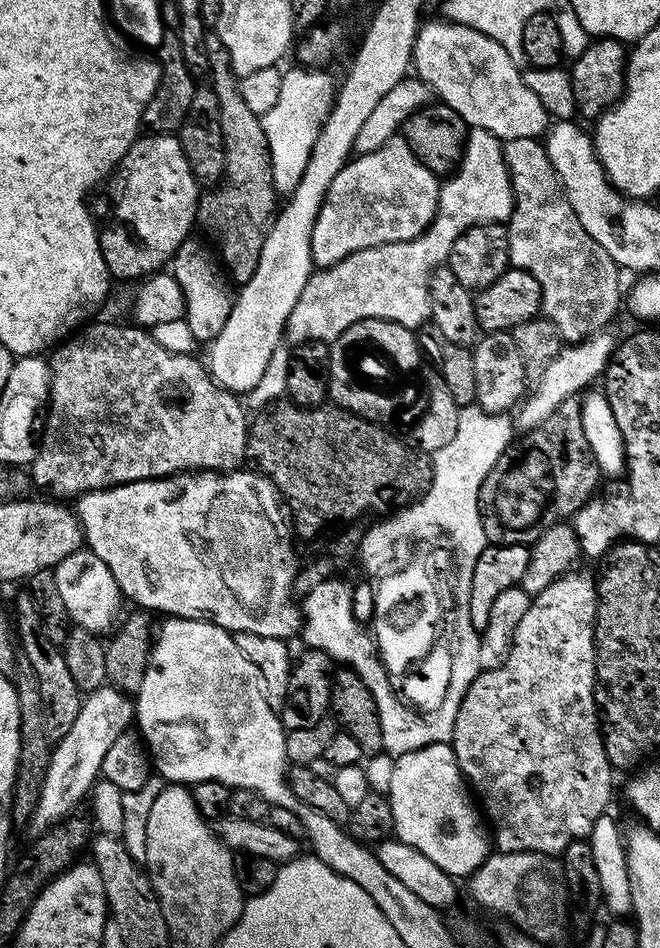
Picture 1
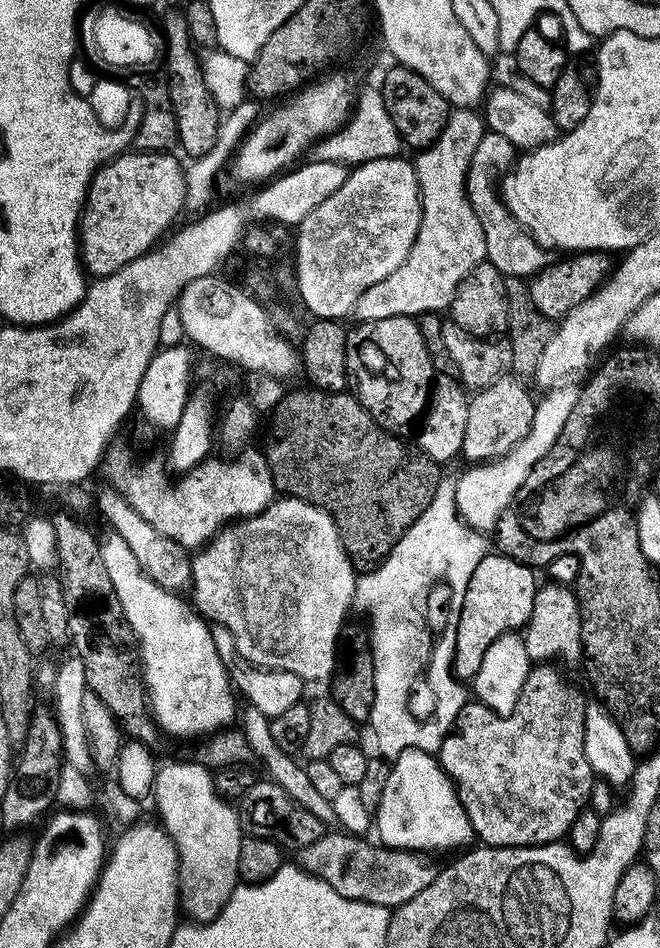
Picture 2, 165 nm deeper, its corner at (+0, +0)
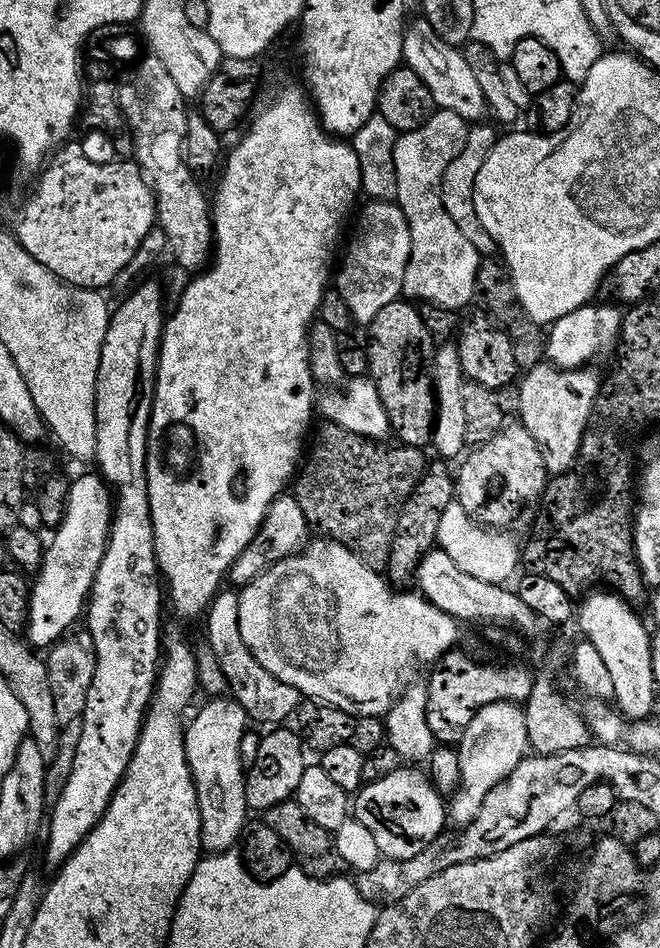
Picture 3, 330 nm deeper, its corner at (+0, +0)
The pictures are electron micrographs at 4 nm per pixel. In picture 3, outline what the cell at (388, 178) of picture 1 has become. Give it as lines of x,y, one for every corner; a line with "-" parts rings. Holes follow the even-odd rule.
369,199
369,204
360,212
356,229
348,240
348,249
343,249
339,261
340,273
335,273
334,288
340,291
340,300
361,326
372,323
374,314
382,306
390,306
404,290
406,262
410,258
410,226
402,210
392,200

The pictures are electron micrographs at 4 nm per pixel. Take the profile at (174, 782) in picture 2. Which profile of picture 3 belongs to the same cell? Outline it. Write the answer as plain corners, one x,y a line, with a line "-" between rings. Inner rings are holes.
208,698
196,712
196,717
187,721
184,730
184,749
186,762
192,771
192,781
198,794
198,810
200,811
200,842
203,851
208,854
227,852
239,841
240,831
244,829
250,816
246,802
246,765
240,760
240,743
250,721
243,706
231,698

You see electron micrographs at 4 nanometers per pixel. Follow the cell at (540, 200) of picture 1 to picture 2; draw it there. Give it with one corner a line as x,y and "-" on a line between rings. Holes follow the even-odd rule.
485,131
482,142
474,149
474,158
470,158
468,171
468,200
472,203
474,214
478,214
478,222
482,222
482,234
486,234
487,263
499,265
500,256
504,259
502,271
505,277
528,278
540,271
546,263
545,249
528,235
520,223
510,214
498,191
502,183
502,174
512,167
518,150
502,134

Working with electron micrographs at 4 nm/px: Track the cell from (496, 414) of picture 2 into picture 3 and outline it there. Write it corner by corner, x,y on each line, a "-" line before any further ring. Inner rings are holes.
518,420
509,421
504,428
496,433
481,446
473,447
462,459
459,470
456,470
455,499
473,521
488,528
506,528
522,506
543,497
547,488
548,471
544,465
544,453
541,451
533,436

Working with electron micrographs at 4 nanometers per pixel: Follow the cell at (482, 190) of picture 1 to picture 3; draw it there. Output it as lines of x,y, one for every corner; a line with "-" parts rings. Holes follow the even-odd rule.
441,108
422,126
397,135
392,159
394,202
402,210
410,226
410,258
406,262
403,295
416,302
460,310
477,295
476,271
481,253
458,230
458,225
442,206
440,183
442,173
462,150
468,137
469,121

